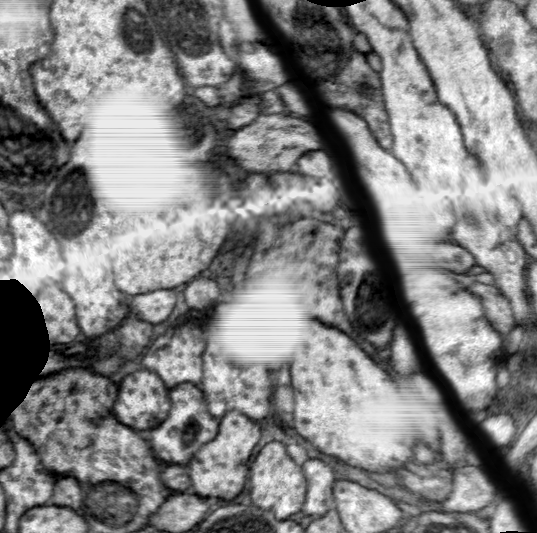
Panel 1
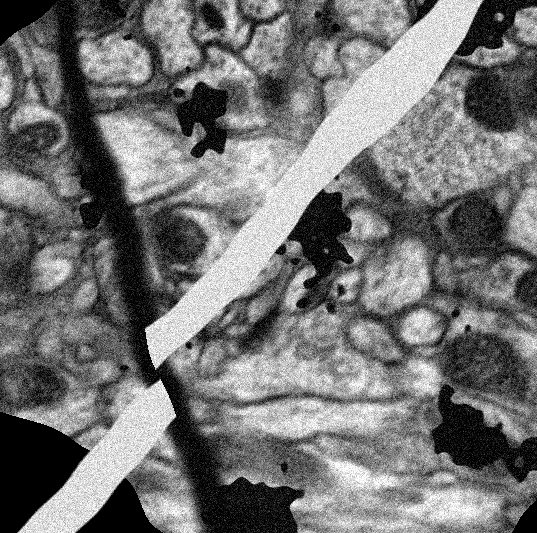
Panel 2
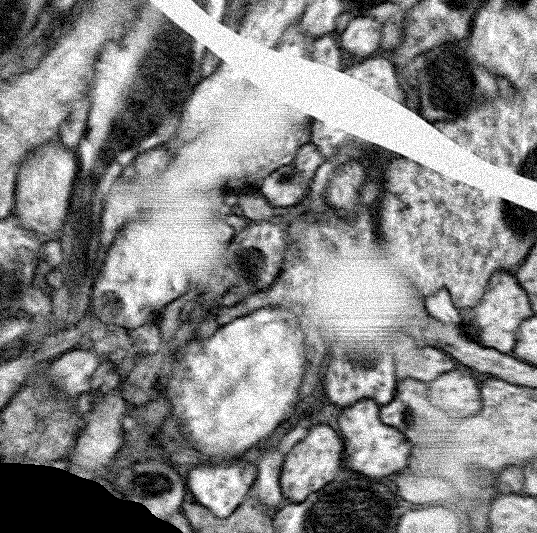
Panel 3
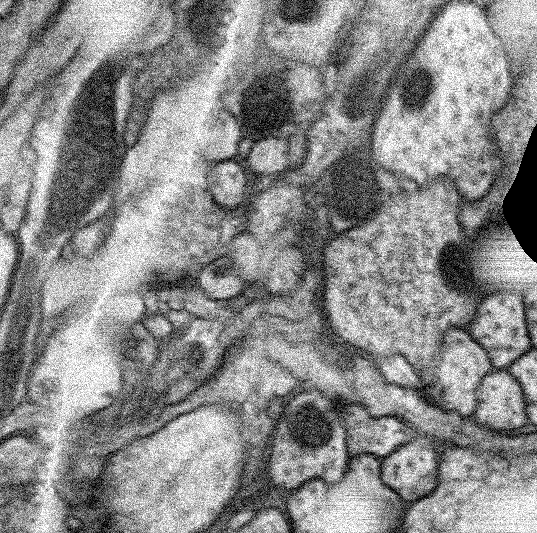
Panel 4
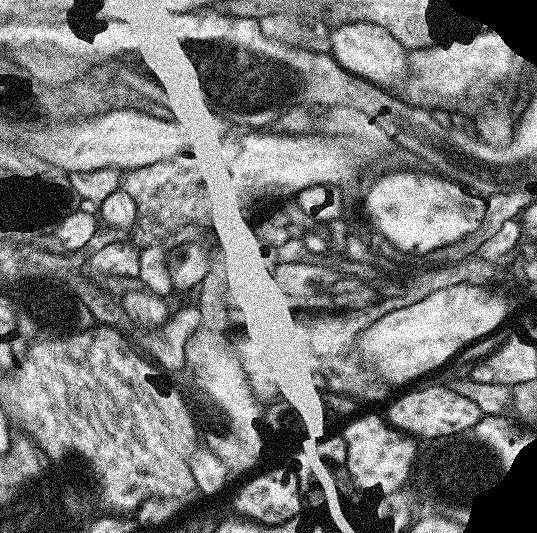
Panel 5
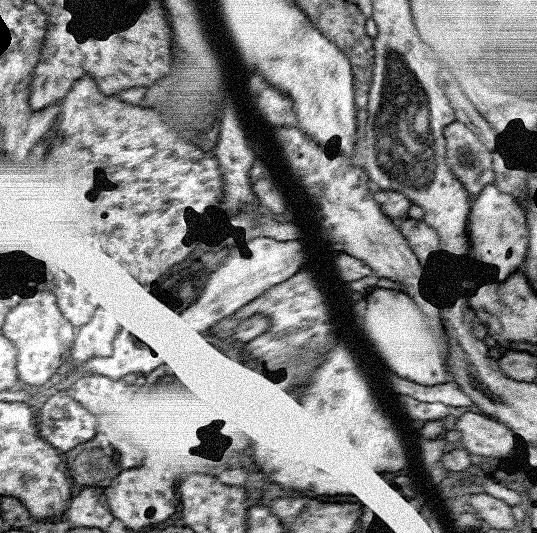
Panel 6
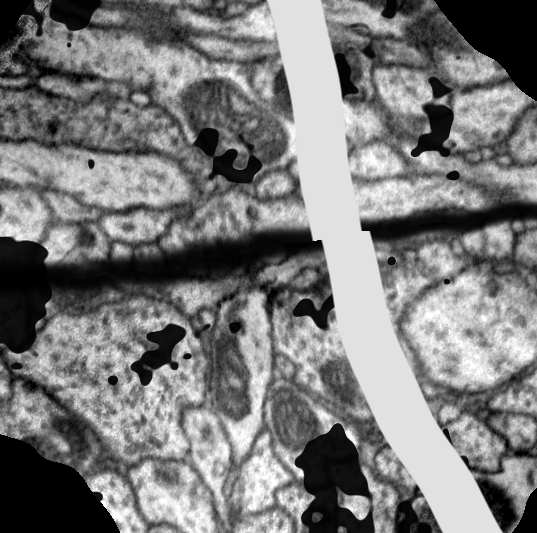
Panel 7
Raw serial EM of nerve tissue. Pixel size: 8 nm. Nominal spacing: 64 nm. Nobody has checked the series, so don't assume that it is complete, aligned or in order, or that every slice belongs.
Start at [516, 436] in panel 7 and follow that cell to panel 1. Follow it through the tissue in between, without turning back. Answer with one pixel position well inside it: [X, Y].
[321, 479]

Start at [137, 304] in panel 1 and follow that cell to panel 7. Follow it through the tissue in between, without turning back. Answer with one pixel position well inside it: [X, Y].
[211, 453]

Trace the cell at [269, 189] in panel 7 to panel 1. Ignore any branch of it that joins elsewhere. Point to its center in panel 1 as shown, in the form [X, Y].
[451, 257]

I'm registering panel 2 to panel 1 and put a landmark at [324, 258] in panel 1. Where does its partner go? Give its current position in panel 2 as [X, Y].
[251, 205]

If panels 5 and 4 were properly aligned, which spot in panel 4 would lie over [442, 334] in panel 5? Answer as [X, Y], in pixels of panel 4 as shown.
[169, 474]

